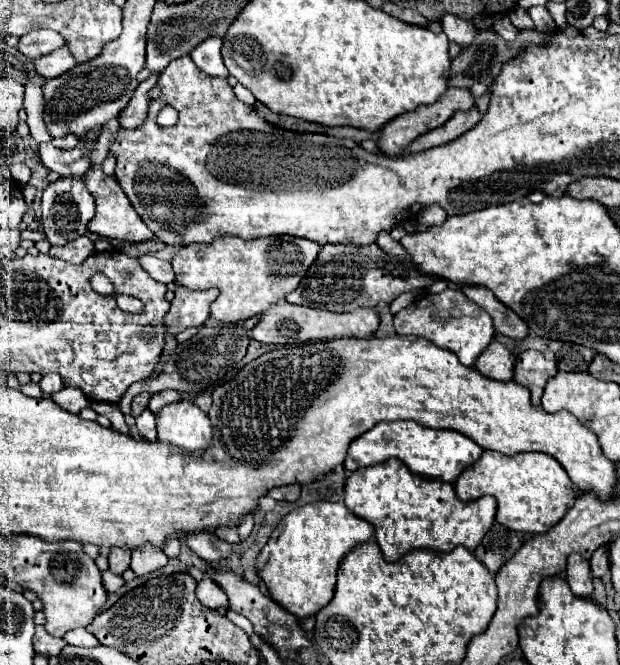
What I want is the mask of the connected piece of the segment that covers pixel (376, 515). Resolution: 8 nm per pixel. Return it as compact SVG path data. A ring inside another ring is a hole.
M398 458L352 472L346 480L346 506L374 526L376 540L388 562L396 562L418 548L452 552L456 546L464 546L474 550L492 528L496 514L494 496L462 502L450 482L412 474Z

